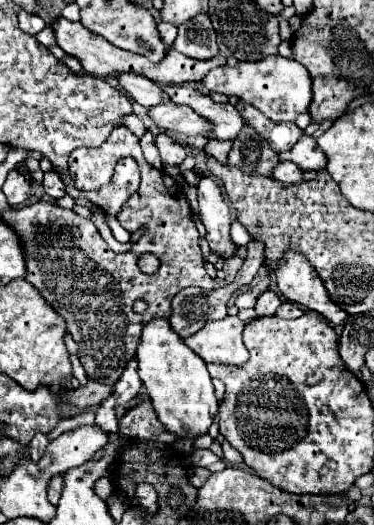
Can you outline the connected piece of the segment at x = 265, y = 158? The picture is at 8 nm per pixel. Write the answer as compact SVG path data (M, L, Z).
M250 126L234 138L228 164L236 166L248 174L270 176L270 170L278 164L278 154L268 146L268 142Z

